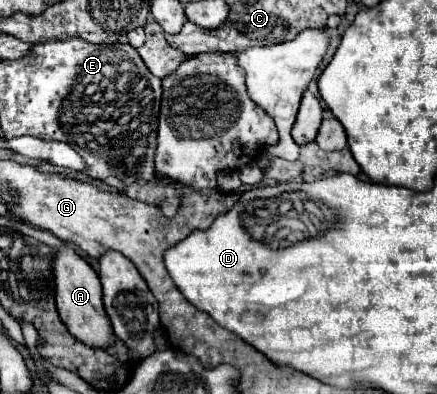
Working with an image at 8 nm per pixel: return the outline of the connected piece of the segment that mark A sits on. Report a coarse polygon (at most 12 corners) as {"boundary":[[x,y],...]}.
{"boundary":[[70,247],[56,251],[56,305],[84,345],[116,335],[96,271]]}

